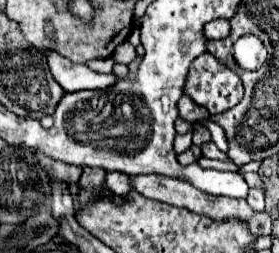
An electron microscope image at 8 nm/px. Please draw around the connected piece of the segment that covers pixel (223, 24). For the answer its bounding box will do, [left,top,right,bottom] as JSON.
[204,20,230,40]

